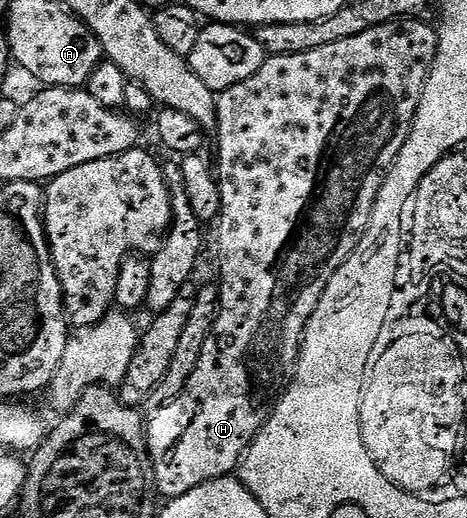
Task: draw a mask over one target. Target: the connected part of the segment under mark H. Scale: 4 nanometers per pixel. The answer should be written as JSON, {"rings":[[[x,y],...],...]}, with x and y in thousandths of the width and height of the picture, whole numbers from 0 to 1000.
{"rings":[[[846,39],[818,50],[801,50],[801,58],[784,58],[775,66],[767,66],[767,73],[741,73],[734,81],[713,81],[707,89],[681,89],[681,97],[655,97],[655,104],[574,108],[561,129],[544,143],[535,143],[535,151],[527,151],[527,158],[510,158],[501,166],[486,170],[482,178],[465,183],[463,236],[467,241],[467,257],[471,255],[471,317],[467,309],[467,338],[471,344],[471,373],[475,375],[475,398],[471,400],[471,421],[467,427],[467,438],[471,438],[471,535],[467,535],[471,552],[471,604],[458,622],[450,653],[441,653],[441,668],[433,676],[433,691],[424,691],[424,707],[415,714],[415,724],[407,730],[398,753],[373,776],[332,790],[334,811],[325,811],[325,880],[334,880],[334,903],[343,903],[343,942],[351,942],[351,950],[362,950],[368,961],[398,954],[407,946],[415,946],[424,936],[439,934],[452,927],[475,927],[495,921],[512,905],[514,892],[522,884],[522,875],[540,859],[540,847],[557,836],[557,826],[565,820],[567,811],[580,803],[587,774],[602,763],[612,737],[623,737],[634,728],[634,701],[642,697],[642,668],[651,662],[651,641],[660,633],[660,624],[672,606],[672,598],[681,598],[681,583],[690,583],[690,568],[698,560],[698,552],[707,552],[707,537],[715,537],[722,521],[754,496],[758,483],[771,473],[771,463],[784,452],[788,432],[797,425],[797,407],[805,396],[814,361],[822,357],[822,346],[831,342],[831,332],[869,274],[884,236],[891,234],[891,214],[899,203],[904,174],[912,166],[912,151],[925,133],[925,122],[934,110],[940,79],[942,71],[936,56],[925,46],[906,46],[899,39]]]}

